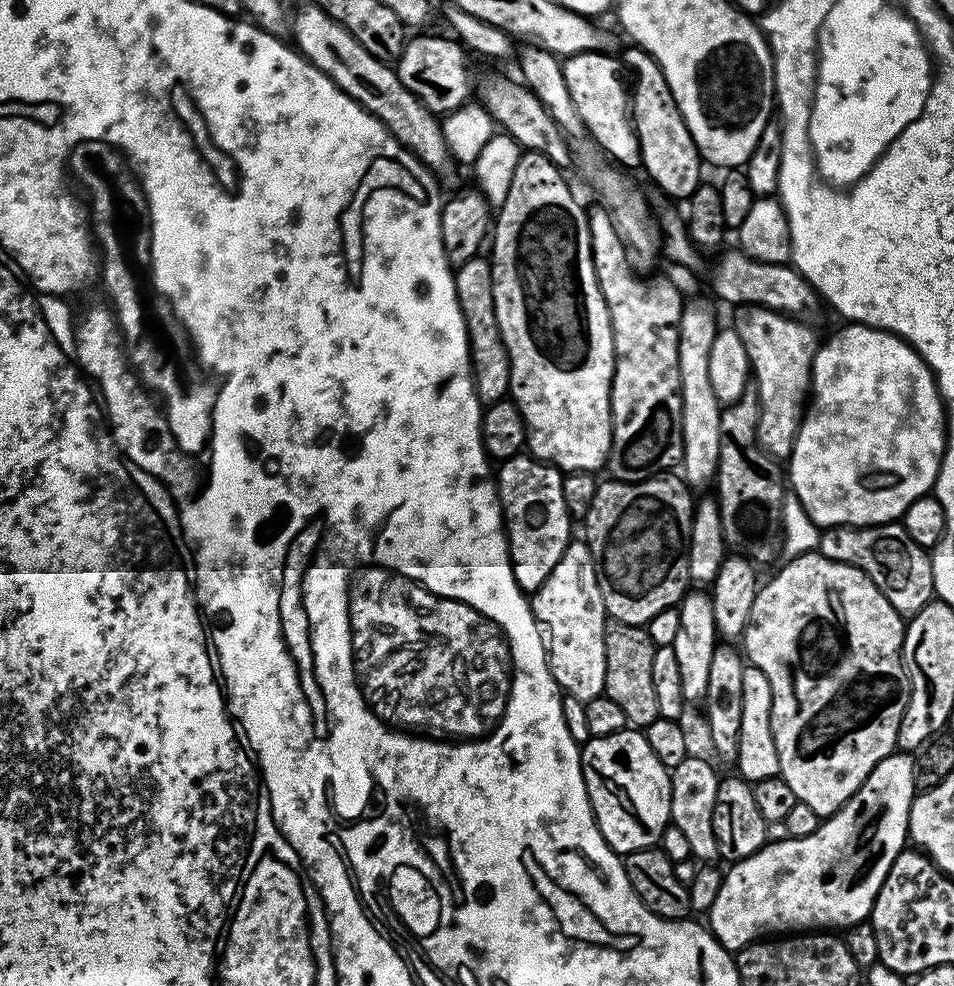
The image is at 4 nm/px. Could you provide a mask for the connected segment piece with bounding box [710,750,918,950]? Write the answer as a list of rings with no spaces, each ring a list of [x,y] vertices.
[[[900,750],[893,751],[891,756],[882,758],[882,762],[878,762],[878,766],[874,766],[874,770],[866,778],[866,782],[862,782],[859,790],[836,813],[821,822],[818,830],[814,830],[814,834],[806,834],[806,838],[783,838],[784,840],[778,841],[777,844],[765,843],[764,847],[758,849],[753,856],[747,856],[745,860],[735,861],[729,867],[732,869],[723,873],[724,881],[718,890],[718,898],[714,898],[710,909],[710,917],[712,916],[710,931],[715,936],[716,941],[729,950],[739,950],[747,944],[761,938],[771,937],[773,934],[800,934],[805,930],[846,930],[852,924],[868,920],[871,917],[871,912],[873,915],[874,909],[877,907],[876,895],[890,870],[890,866],[906,848],[904,839],[908,836],[908,815],[912,812],[912,791],[916,788],[916,776],[918,777],[918,769],[913,757]]]

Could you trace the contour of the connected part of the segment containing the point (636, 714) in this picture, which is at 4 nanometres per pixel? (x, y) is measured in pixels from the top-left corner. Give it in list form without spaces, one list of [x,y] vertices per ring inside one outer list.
[[[608,622],[604,626],[604,649],[606,650],[606,678],[603,695],[608,696],[622,709],[622,714],[626,714],[629,725],[644,730],[661,717],[658,710],[658,694],[654,694],[654,654],[657,645],[653,644],[647,627]]]

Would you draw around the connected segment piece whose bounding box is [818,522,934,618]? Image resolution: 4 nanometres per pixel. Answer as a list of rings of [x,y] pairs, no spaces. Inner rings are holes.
[[[889,522],[887,524],[874,524],[871,526],[841,526],[839,528],[825,528],[820,533],[820,547],[818,549],[821,556],[830,558],[834,562],[842,562],[862,570],[882,594],[886,594],[886,602],[894,606],[900,615],[905,618],[911,618],[917,612],[922,611],[934,596],[934,574],[932,573],[933,557],[929,549],[918,546],[910,534],[906,534],[903,523]]]

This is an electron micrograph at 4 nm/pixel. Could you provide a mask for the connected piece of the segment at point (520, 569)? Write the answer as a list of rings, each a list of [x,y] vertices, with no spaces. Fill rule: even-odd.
[[[528,454],[511,456],[499,465],[498,491],[500,511],[504,518],[504,535],[508,538],[508,558],[520,591],[534,594],[546,582],[550,570],[558,566],[558,558],[570,542],[570,519],[563,497],[562,473],[559,468],[545,464]]]

